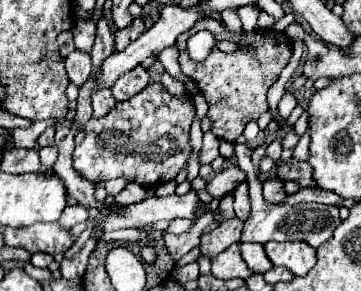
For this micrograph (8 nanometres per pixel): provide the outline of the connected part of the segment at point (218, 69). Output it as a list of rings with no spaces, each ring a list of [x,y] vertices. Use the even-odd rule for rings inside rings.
[[[214,18],[198,20],[190,30],[186,30],[178,36],[176,46],[180,50],[182,72],[196,82],[198,90],[202,92],[202,96],[208,102],[208,116],[212,118],[212,134],[218,136],[220,140],[228,140],[228,142],[234,142],[242,134],[244,126],[250,120],[258,120],[258,116],[268,110],[266,92],[274,84],[274,80],[278,78],[278,74],[282,72],[282,68],[288,64],[288,60],[292,56],[290,38],[284,32],[264,30],[264,28],[258,28],[258,30],[252,30],[252,32],[244,32],[244,30],[242,32],[232,32],[224,26],[224,22],[214,20]],[[200,30],[212,32],[216,42],[234,40],[238,44],[248,46],[250,50],[244,48],[236,54],[224,54],[224,52],[218,50],[218,46],[214,46],[204,62],[194,62],[188,56],[186,42],[194,32],[200,32]]]

